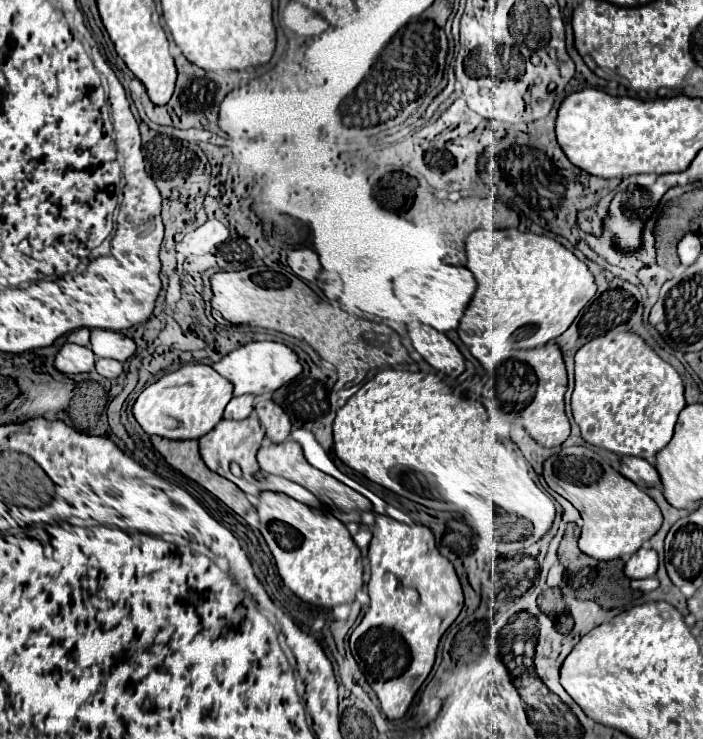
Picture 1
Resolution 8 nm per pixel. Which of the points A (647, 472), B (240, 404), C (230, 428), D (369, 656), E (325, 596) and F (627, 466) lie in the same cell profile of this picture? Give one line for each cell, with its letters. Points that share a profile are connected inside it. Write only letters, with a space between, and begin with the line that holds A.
A F
B
C
D
E

